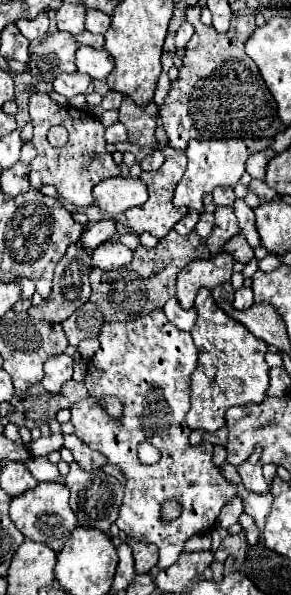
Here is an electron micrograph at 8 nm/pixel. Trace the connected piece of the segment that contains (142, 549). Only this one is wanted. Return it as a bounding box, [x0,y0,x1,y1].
[125,539,157,573]

